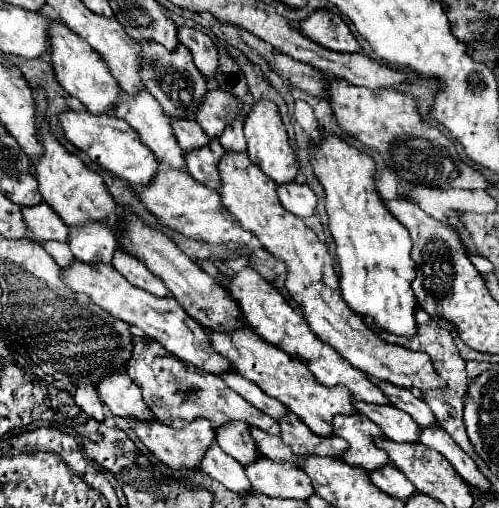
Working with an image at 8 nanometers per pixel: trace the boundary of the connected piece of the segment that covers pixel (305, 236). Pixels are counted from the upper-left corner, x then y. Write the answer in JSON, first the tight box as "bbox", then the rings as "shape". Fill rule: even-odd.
{"bbox":[219,120,445,390],"shape":[[[235,120],[219,138],[221,146],[229,152],[221,158],[219,176],[221,176],[221,202],[223,206],[239,220],[239,224],[249,230],[253,236],[259,238],[263,248],[277,260],[285,262],[287,278],[285,288],[289,290],[291,298],[301,306],[305,322],[309,328],[327,344],[337,348],[345,360],[349,360],[355,368],[363,370],[365,374],[391,382],[399,388],[417,388],[425,390],[439,390],[445,388],[445,380],[435,372],[429,356],[425,352],[413,352],[401,348],[397,344],[383,342],[363,320],[353,312],[339,290],[339,280],[333,268],[333,258],[329,248],[315,236],[311,228],[299,216],[285,212],[275,192],[273,180],[265,176],[257,164],[253,164],[245,154],[245,136],[243,136],[243,122]]]}

